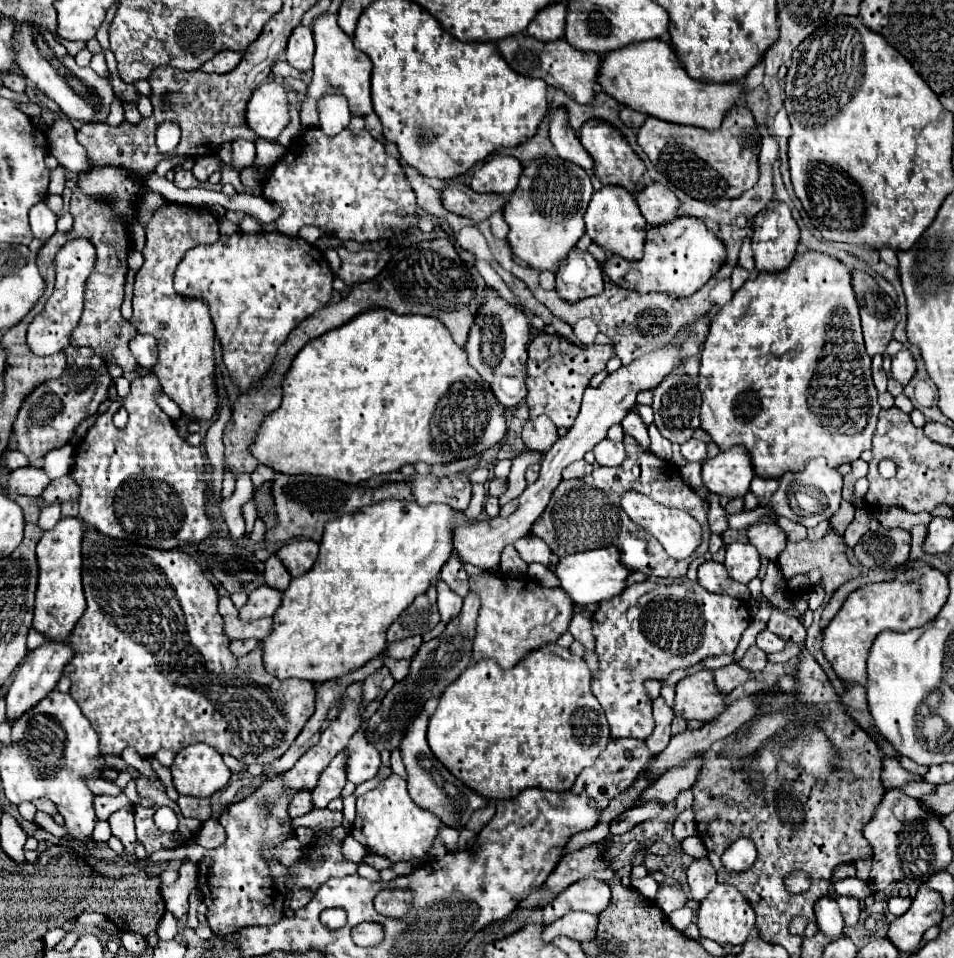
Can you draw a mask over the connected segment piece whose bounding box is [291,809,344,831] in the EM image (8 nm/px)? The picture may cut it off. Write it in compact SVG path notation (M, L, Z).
M313 809L305 817L293 819L291 825L295 825L295 827L305 825L305 827L311 827L313 831L319 831L319 829L323 829L323 825L339 825L343 819L343 813L333 813L329 809Z

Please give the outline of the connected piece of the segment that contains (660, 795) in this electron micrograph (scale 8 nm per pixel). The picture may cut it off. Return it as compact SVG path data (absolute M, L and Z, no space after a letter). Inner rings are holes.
M695 759L689 767L677 767L677 769L671 769L667 771L663 777L659 777L653 785L649 785L641 795L639 799L635 801L635 805L643 805L643 803L671 803L677 799L677 795L685 789L691 789L695 779L697 779L697 773L699 773L699 767L701 767L703 759Z

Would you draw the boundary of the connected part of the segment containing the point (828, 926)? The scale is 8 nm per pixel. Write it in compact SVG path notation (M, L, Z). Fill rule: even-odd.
M821 897L815 903L815 915L817 915L819 931L823 931L829 937L837 937L845 927L843 917L837 907L837 901L833 897Z

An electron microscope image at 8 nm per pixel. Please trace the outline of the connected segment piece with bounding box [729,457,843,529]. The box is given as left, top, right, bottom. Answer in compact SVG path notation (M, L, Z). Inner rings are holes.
M817 457L817 459L809 461L809 465L807 465L805 471L801 471L801 473L785 473L779 479L779 489L773 495L769 507L757 507L757 509L753 509L749 513L729 515L729 527L743 529L747 525L753 525L753 523L757 523L771 509L777 515L781 515L781 517L787 517L787 519L793 519L793 521L801 523L803 527L817 527L817 523L829 519L839 509L841 489L843 489L843 477L841 477L841 473L837 469L831 469L825 463L825 459Z

